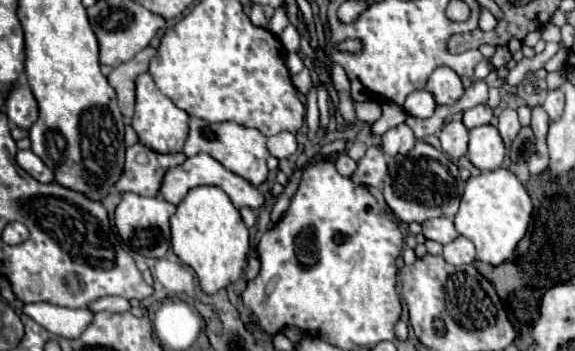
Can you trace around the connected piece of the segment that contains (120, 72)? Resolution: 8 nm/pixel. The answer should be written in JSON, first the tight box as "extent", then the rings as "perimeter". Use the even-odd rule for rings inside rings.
{"extent":[107,47,157,117],"perimeter":[[[145,47],[141,53],[137,53],[131,61],[125,61],[117,65],[109,75],[107,81],[117,93],[119,109],[125,117],[133,117],[133,105],[135,105],[135,77],[141,73],[147,73],[149,61],[157,51],[153,47]]]}

